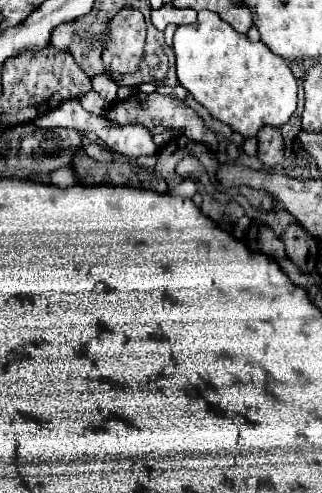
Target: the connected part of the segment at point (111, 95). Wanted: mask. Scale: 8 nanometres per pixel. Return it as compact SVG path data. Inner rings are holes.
M102 73L102 75L94 75L94 77L92 77L92 89L94 89L100 97L104 97L104 99L108 99L108 101L114 101L114 99L116 99L118 85L116 85L116 81L114 81L110 75Z

